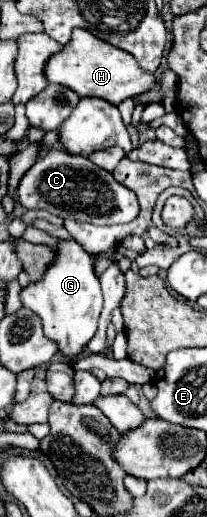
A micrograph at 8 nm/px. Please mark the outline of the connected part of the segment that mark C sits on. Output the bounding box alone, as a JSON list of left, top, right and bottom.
[17,149,139,225]

